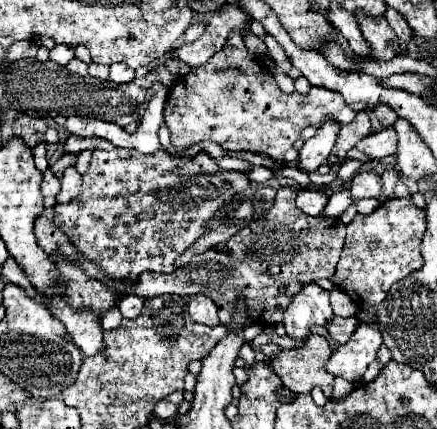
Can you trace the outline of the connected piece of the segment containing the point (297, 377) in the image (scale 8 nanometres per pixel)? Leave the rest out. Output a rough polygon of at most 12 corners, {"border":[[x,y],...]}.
{"border":[[309,335],[303,345],[271,359],[281,385],[293,393],[321,387],[331,399],[331,347]]}

